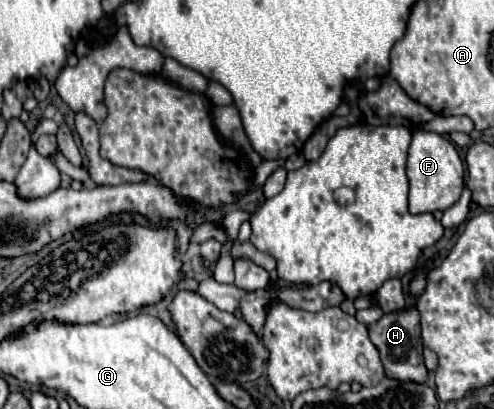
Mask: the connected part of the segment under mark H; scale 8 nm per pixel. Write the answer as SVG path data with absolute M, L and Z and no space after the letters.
M408 306L404 310L384 314L378 322L368 324L370 340L380 352L384 374L388 378L394 378L400 382L416 382L416 384L424 384L428 380L428 370L422 360L424 344L422 344L420 332L418 332L418 320L420 320L420 314L418 314L416 306Z

